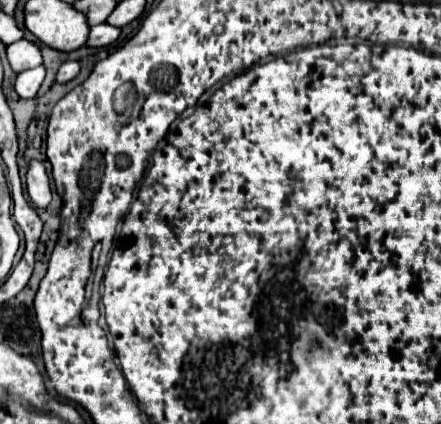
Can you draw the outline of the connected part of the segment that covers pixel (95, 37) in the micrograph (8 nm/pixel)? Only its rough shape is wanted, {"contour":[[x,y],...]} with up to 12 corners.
{"contour":[[108,23],[92,27],[88,45],[104,47],[120,35],[118,27]]}

